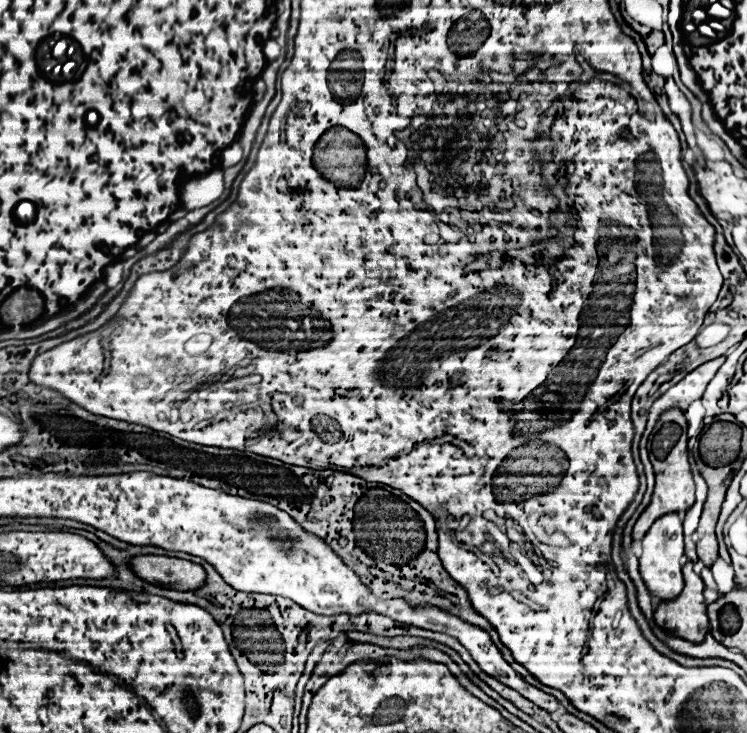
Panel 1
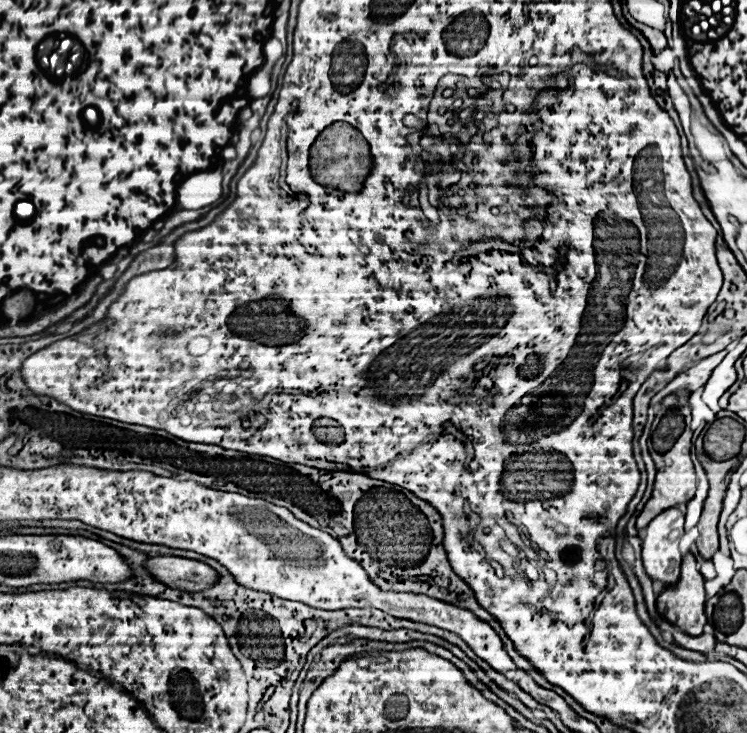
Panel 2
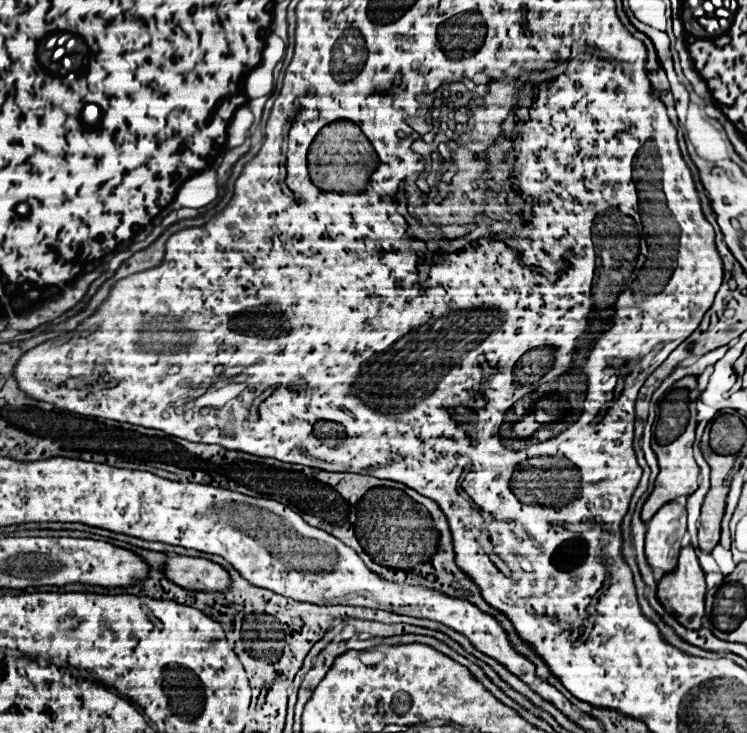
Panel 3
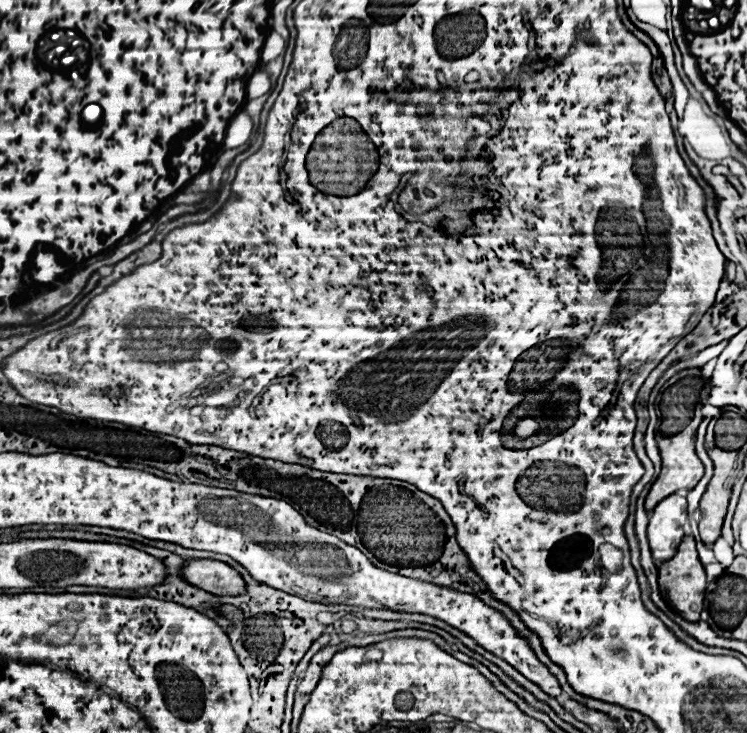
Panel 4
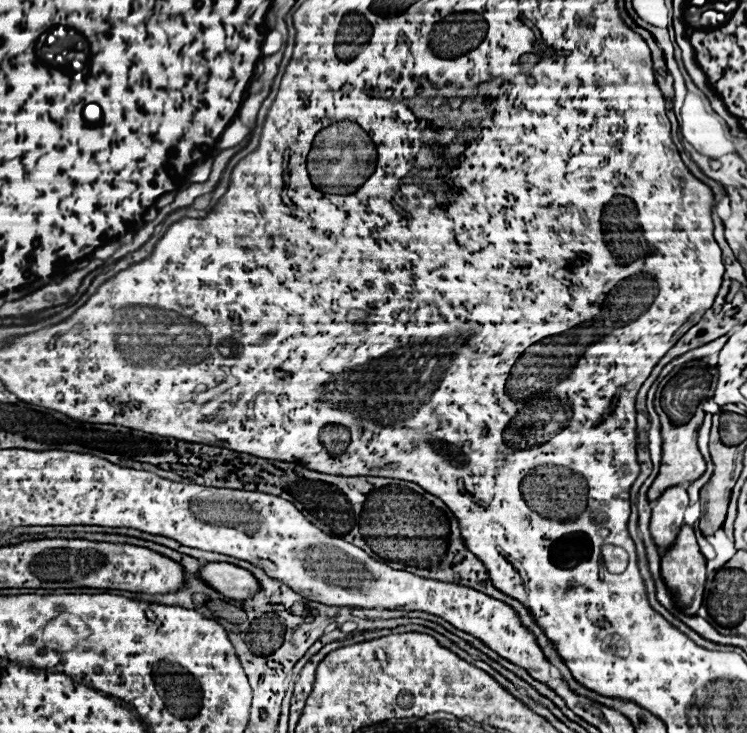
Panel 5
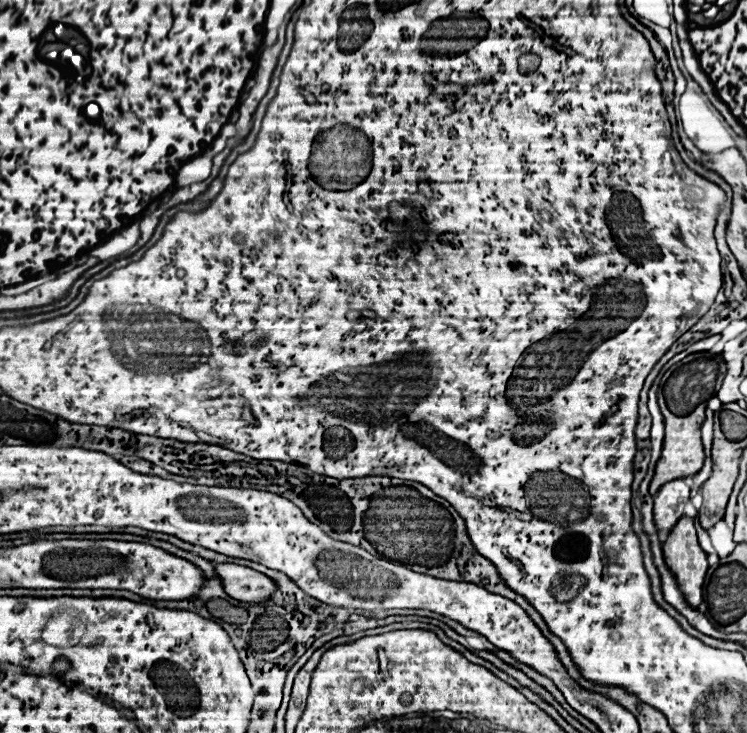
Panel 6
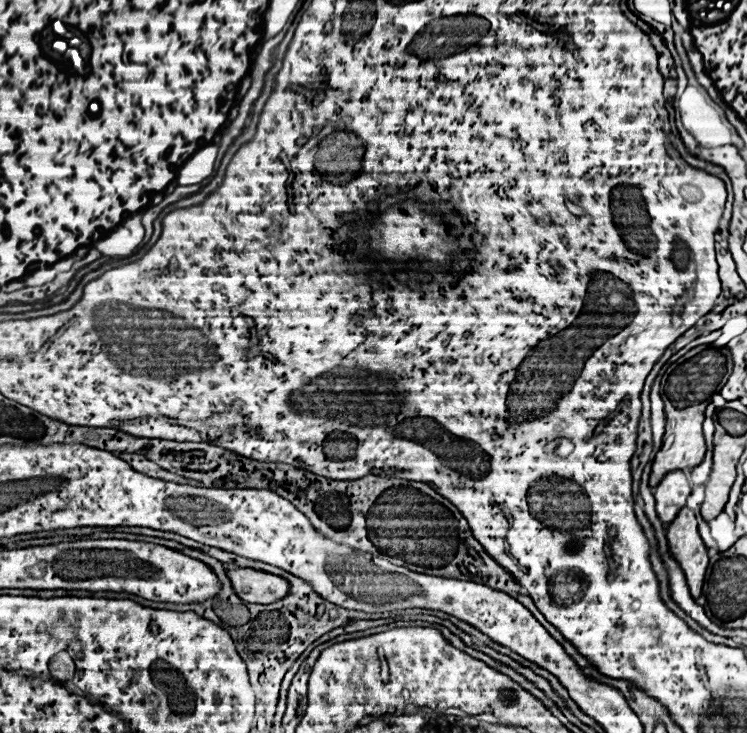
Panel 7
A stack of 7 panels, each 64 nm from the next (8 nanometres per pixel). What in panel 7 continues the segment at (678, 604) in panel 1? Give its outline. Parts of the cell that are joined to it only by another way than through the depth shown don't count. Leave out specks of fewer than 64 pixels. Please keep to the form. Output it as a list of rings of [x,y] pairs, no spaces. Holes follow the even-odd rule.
[[[680,508],[672,524],[668,524],[668,544],[686,574],[692,596],[698,598],[708,568],[708,548],[698,534],[696,516],[690,508]]]

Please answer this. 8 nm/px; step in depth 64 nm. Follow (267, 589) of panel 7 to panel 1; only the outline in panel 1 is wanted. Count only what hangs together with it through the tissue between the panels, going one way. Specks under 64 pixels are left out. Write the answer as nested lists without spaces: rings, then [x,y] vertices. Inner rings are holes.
[[[136,556],[130,560],[132,570],[150,584],[176,590],[198,590],[206,580],[206,570],[188,560],[168,556]]]

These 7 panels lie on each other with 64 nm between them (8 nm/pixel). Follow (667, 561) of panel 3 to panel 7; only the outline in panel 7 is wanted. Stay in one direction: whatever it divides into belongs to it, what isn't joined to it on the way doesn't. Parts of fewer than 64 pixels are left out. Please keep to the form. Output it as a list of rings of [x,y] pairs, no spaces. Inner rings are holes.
[[[686,470],[668,472],[654,488],[654,496],[656,496],[656,512],[660,520],[668,526],[676,516],[676,512],[686,504],[686,498],[690,496],[688,472]]]

